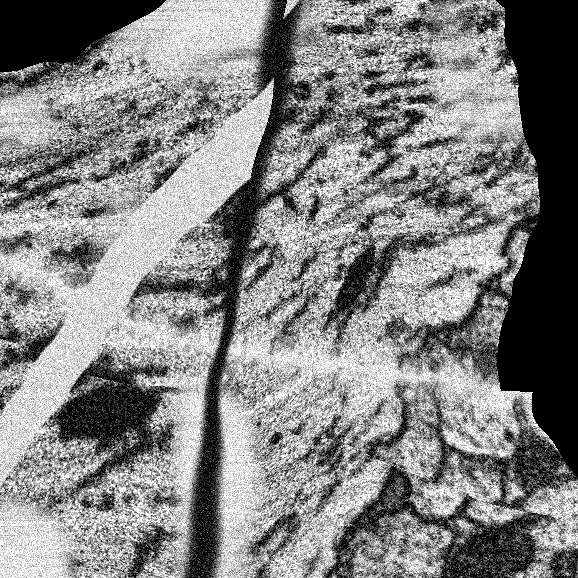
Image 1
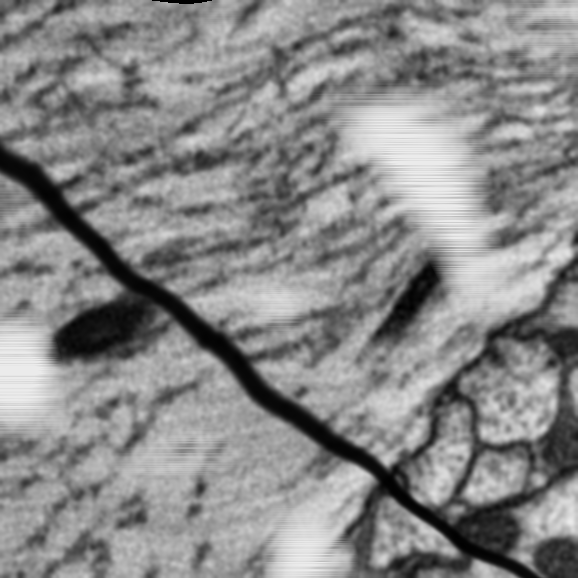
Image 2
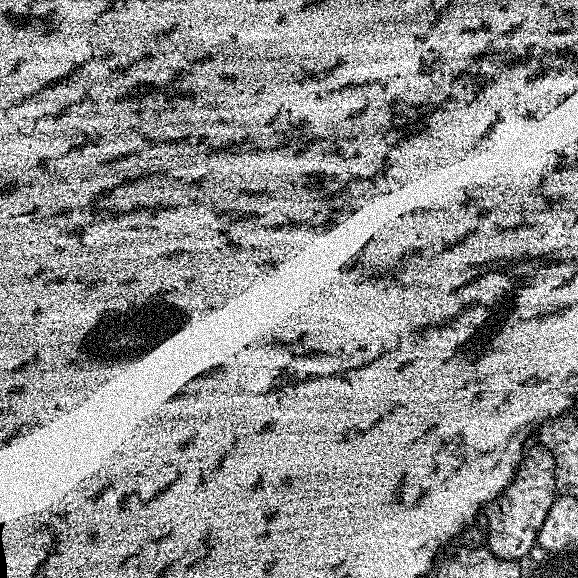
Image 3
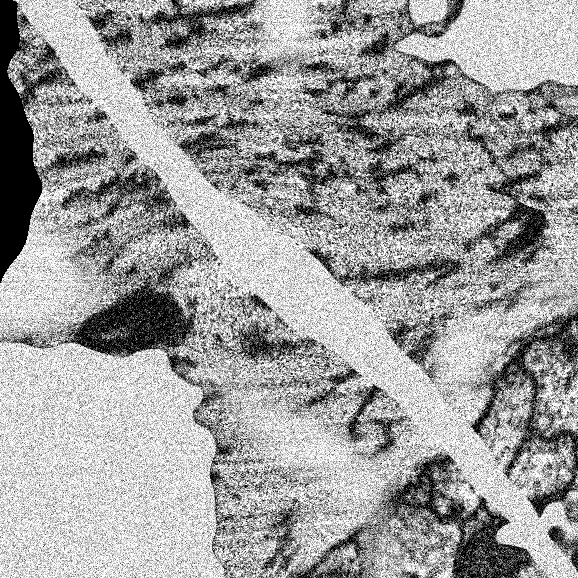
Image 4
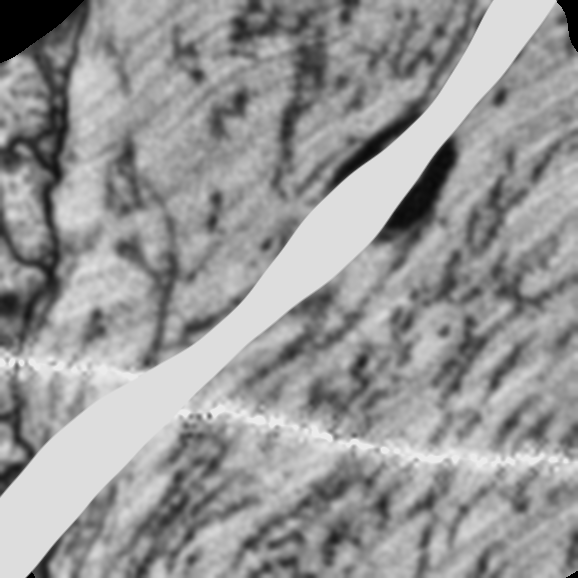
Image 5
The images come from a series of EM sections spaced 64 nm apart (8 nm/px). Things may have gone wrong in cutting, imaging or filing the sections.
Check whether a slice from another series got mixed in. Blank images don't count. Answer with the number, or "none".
none

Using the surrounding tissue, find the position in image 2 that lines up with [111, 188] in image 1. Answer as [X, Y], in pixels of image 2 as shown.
[195, 185]

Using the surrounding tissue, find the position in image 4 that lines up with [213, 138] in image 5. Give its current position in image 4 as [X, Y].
[251, 441]

